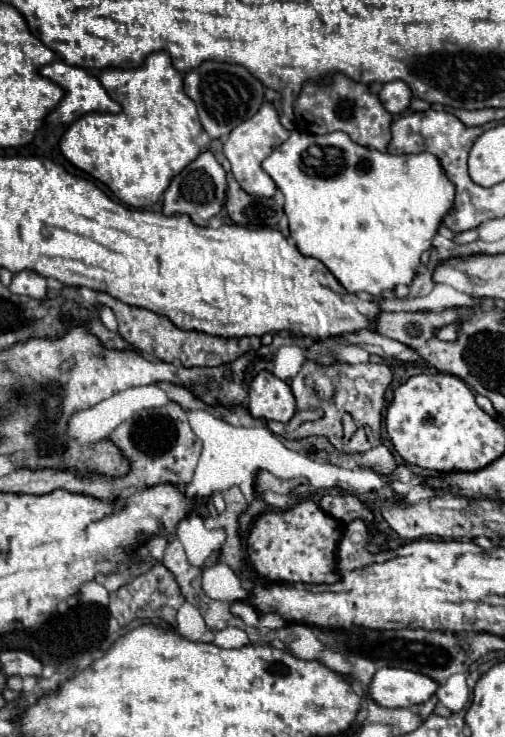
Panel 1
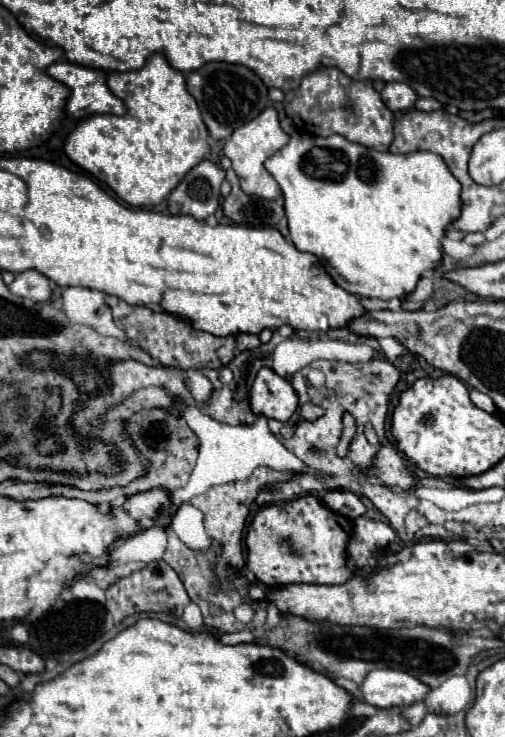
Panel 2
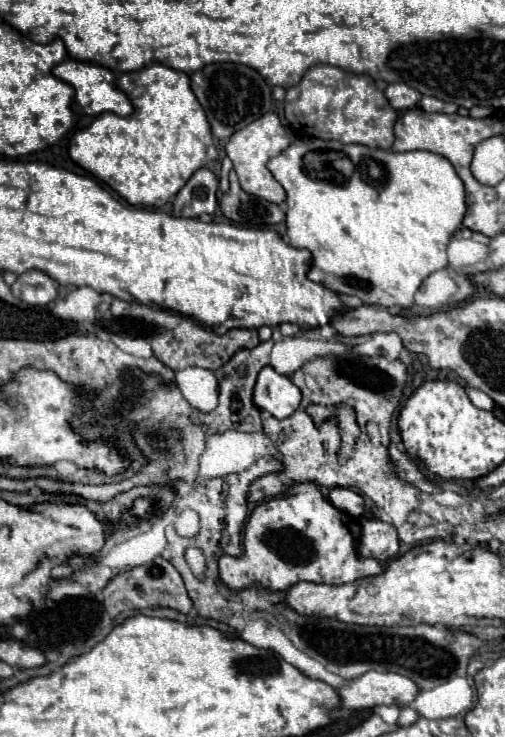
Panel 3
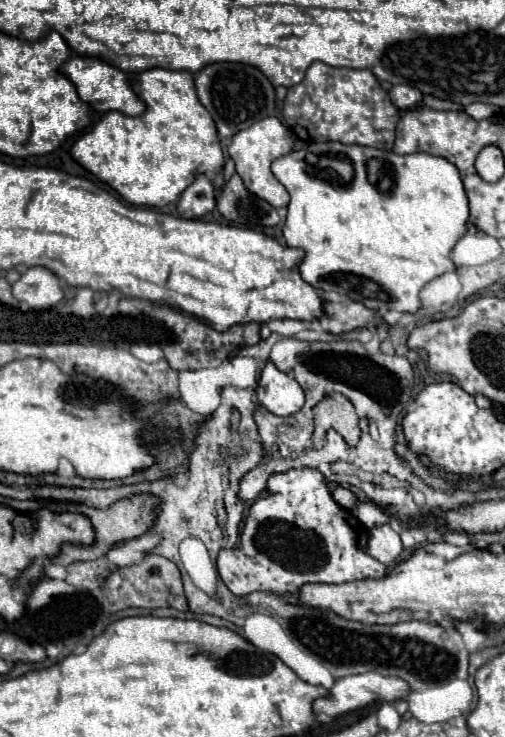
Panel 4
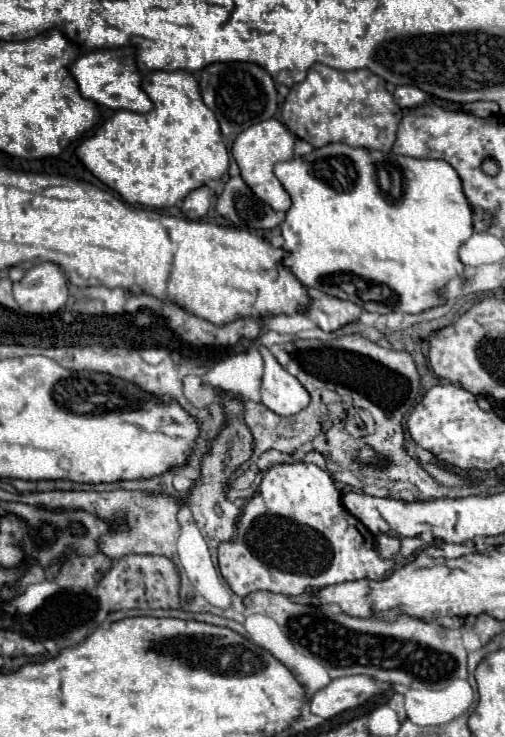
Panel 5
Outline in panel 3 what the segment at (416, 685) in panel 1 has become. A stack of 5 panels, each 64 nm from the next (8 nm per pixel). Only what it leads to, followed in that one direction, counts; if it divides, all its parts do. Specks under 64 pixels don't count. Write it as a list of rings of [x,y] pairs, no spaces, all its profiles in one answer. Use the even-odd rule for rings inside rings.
[[[366,672],[364,676],[352,680],[348,686],[338,688],[342,698],[342,708],[376,708],[376,706],[408,706],[420,688],[394,672]]]

